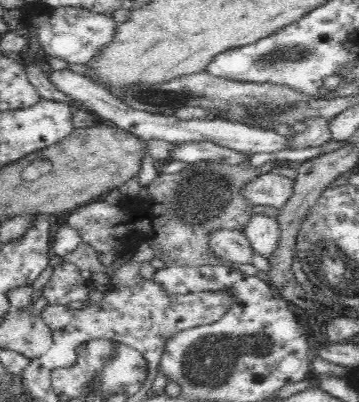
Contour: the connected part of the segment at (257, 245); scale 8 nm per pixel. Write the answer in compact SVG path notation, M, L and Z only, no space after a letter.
M254 214L247 223L244 233L253 250L267 258L267 260L272 257L280 235L277 218L265 214Z

